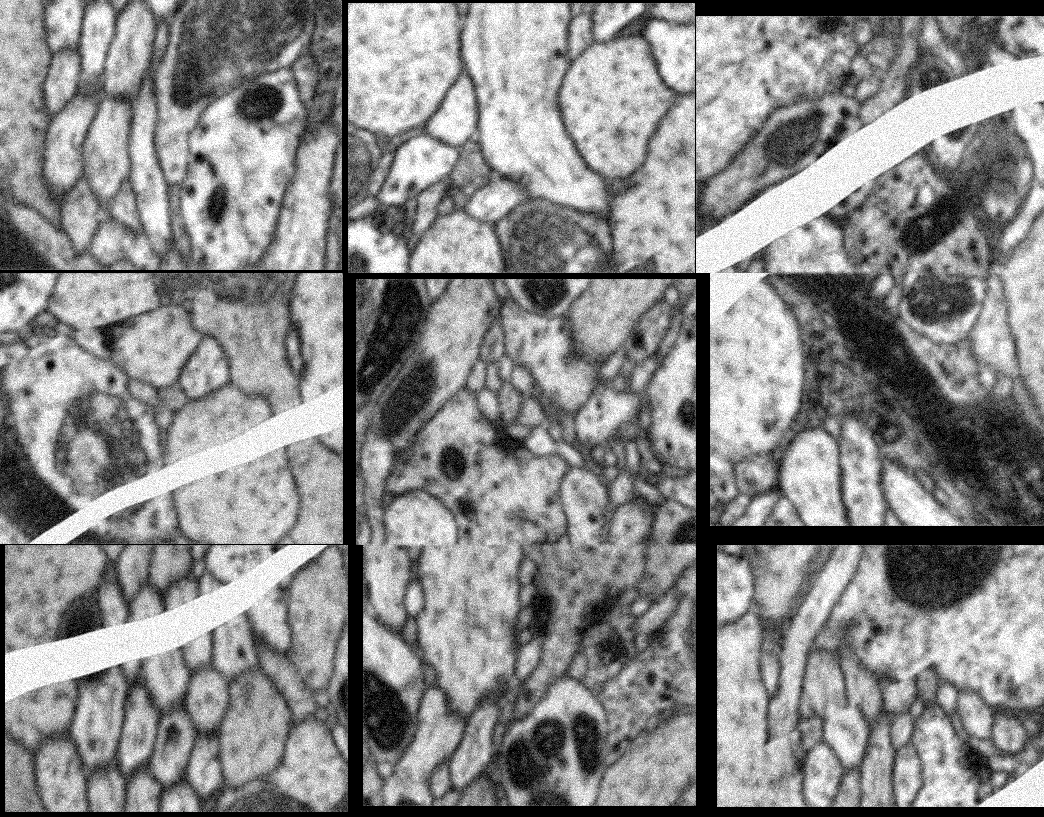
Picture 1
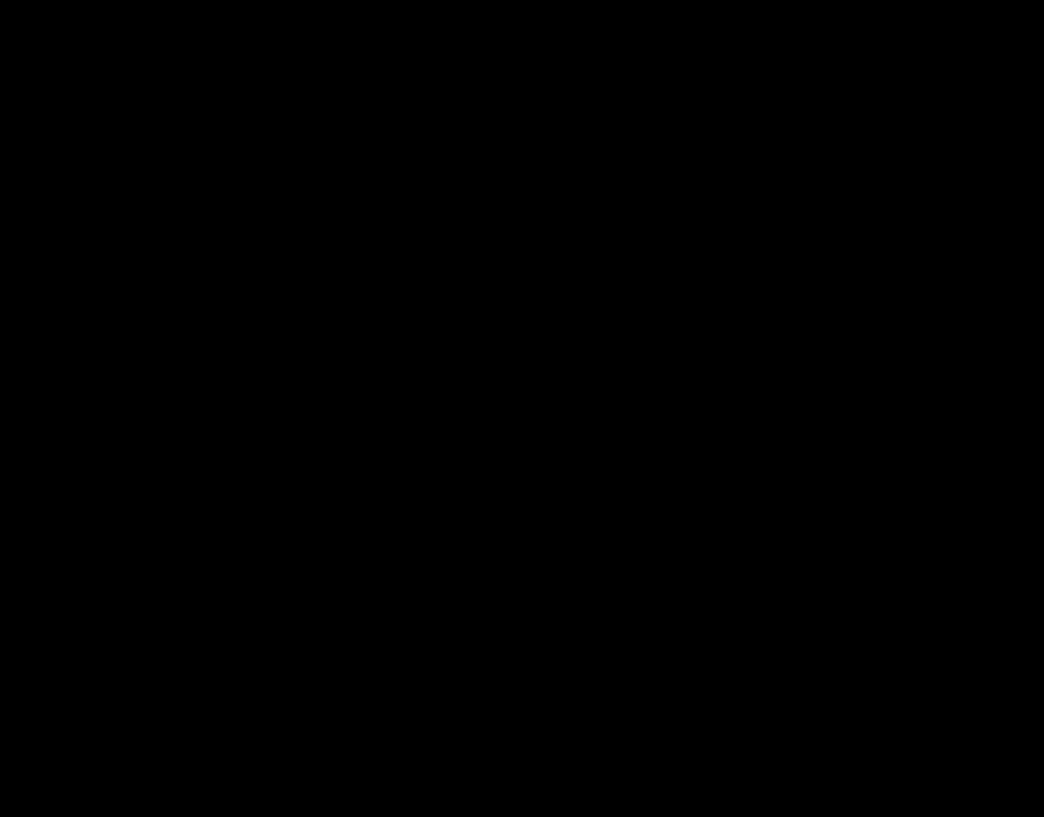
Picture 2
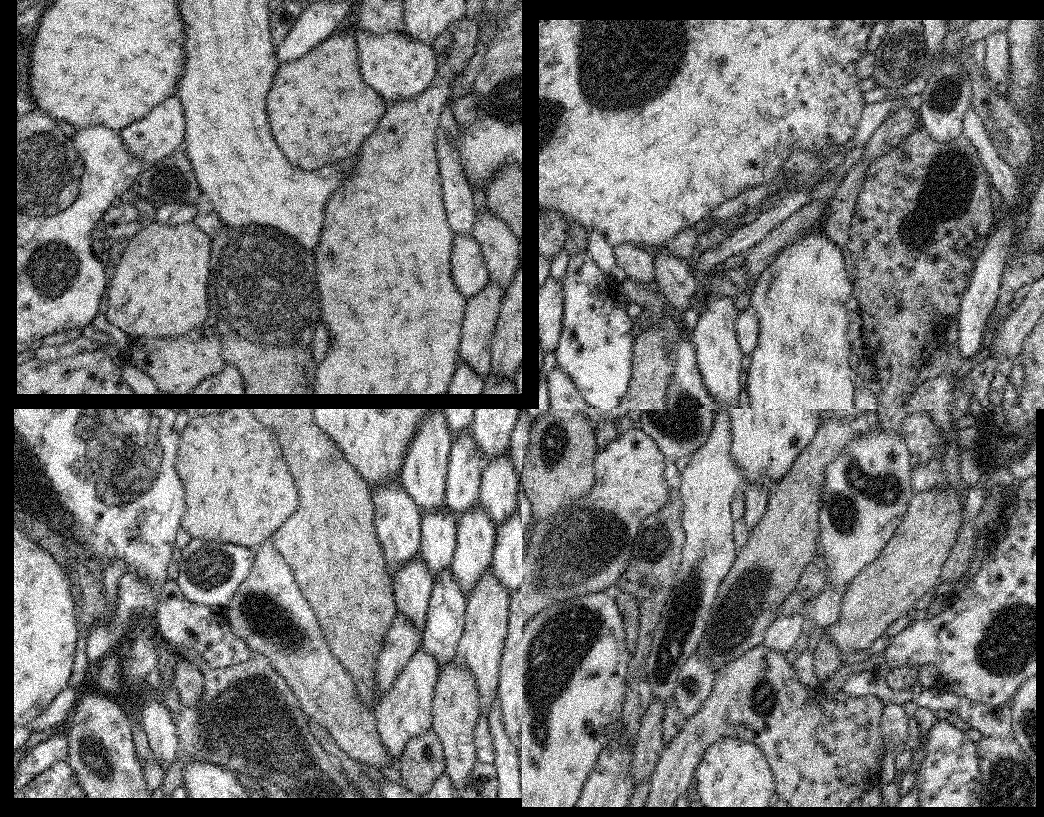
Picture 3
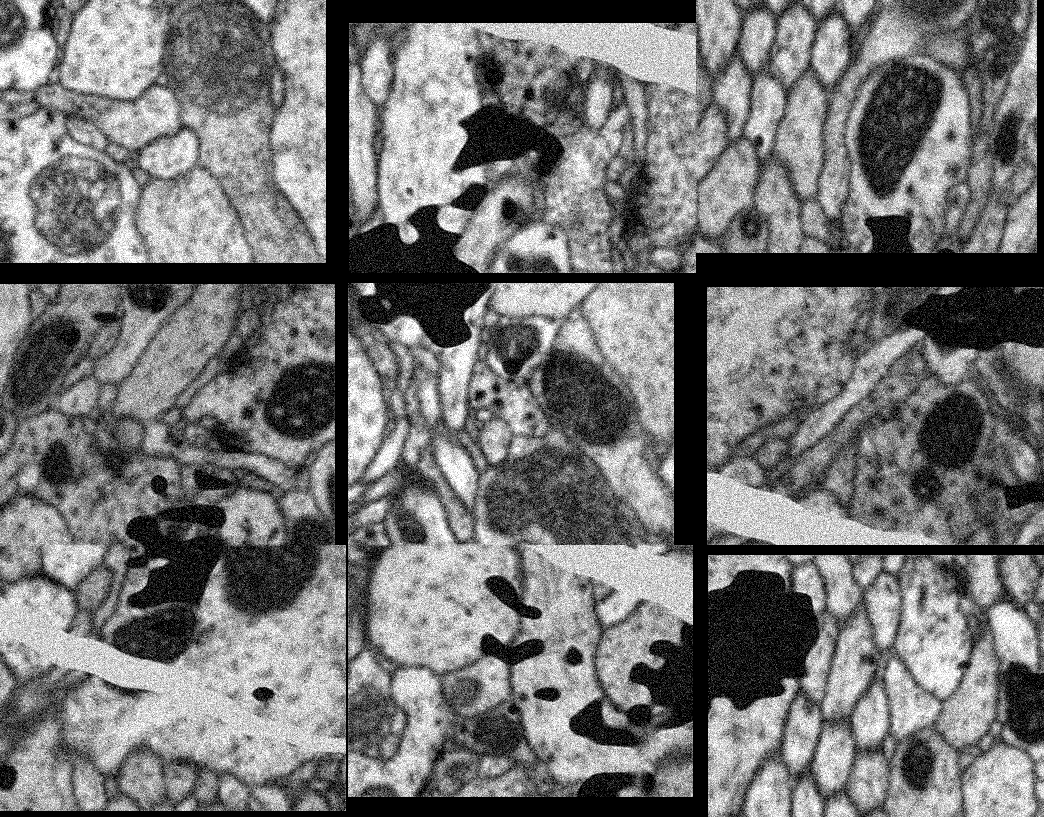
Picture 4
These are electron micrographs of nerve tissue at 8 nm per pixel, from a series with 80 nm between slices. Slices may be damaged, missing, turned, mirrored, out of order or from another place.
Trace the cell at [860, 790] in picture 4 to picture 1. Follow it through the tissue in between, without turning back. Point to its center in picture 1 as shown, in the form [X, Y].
[208, 697]

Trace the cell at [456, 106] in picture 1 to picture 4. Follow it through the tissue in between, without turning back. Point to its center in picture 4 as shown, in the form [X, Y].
[471, 691]

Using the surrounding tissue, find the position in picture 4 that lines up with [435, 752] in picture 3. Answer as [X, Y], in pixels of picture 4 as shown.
[757, 221]

